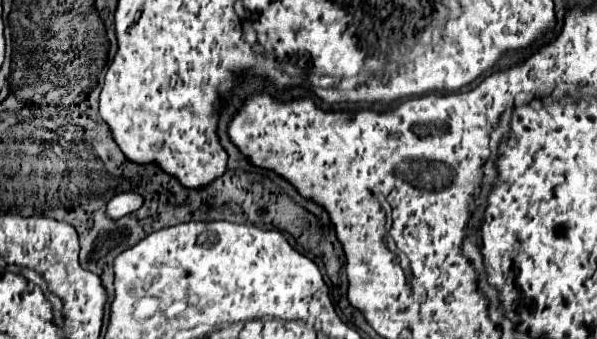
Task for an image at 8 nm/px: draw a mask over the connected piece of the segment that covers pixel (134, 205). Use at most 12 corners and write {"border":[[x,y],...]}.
{"border":[[136,192],[116,194],[108,202],[108,218],[118,220],[142,206]]}

